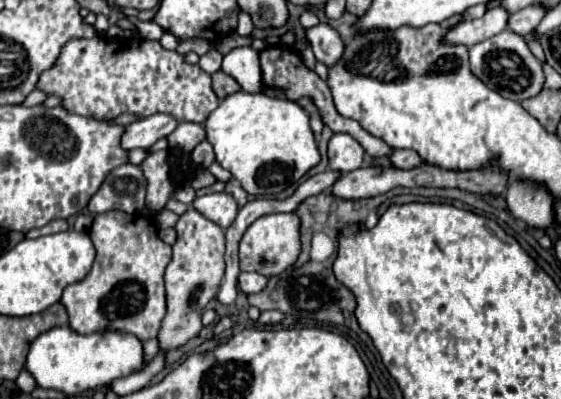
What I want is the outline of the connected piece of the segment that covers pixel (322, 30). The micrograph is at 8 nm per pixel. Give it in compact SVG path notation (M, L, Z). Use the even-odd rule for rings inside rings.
M318 24L306 30L306 40L312 44L312 50L326 68L332 68L344 54L344 42L334 28L328 24Z

